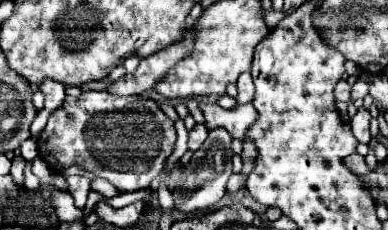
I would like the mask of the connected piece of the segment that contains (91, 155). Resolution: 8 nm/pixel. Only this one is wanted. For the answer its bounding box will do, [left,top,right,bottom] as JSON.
[38,94,174,192]

